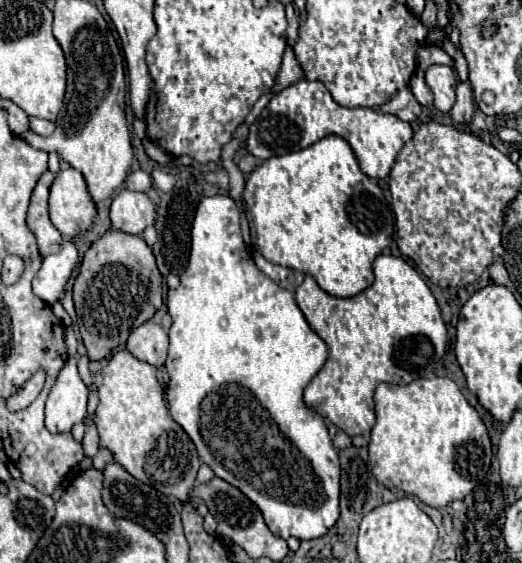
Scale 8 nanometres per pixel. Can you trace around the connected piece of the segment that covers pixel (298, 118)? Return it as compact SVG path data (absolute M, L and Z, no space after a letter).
M301 80L269 100L261 116L249 126L247 150L259 160L265 160L271 156L303 150L329 134L337 134L349 142L361 170L369 178L385 178L389 176L389 170L403 144L411 140L413 128L409 122L403 122L397 116L385 114L381 110L339 106L321 82Z

